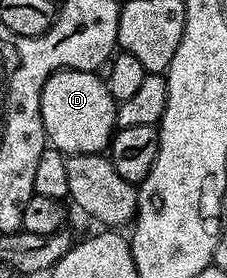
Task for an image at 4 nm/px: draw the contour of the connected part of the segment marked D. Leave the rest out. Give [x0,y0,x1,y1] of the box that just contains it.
[40,70,118,154]

